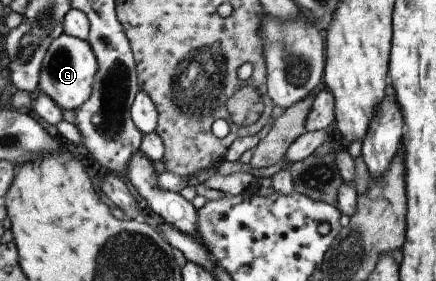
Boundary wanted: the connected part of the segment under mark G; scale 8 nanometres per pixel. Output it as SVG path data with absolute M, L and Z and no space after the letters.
M62 33L48 46L40 70L39 89L63 110L75 110L89 98L97 67L96 56L86 40Z

